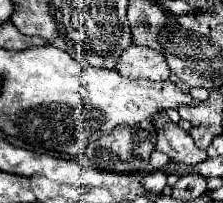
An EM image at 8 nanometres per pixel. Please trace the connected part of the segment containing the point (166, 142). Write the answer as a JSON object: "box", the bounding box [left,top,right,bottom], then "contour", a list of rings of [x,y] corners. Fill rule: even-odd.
{"box":[152,112,206,164],"contour":[[[164,112],[154,114],[152,126],[156,130],[156,150],[166,152],[174,162],[196,164],[206,160],[206,150],[196,148],[188,132],[180,130]]]}

